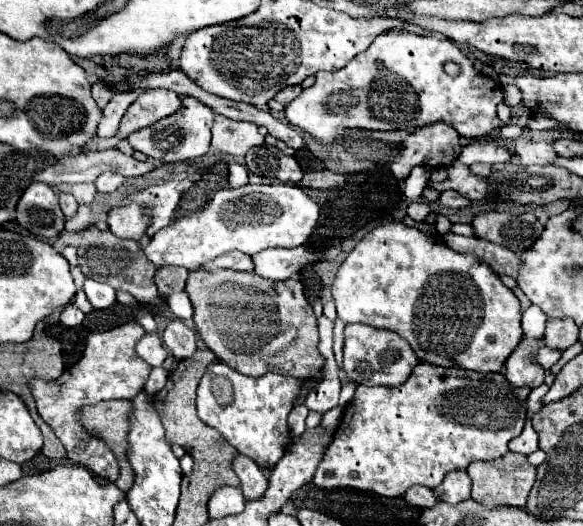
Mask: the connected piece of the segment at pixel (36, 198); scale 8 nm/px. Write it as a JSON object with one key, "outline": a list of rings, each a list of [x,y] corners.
{"outline":[[[35,182],[23,192],[17,204],[17,222],[39,238],[55,238],[61,234],[65,216],[49,184]]]}

